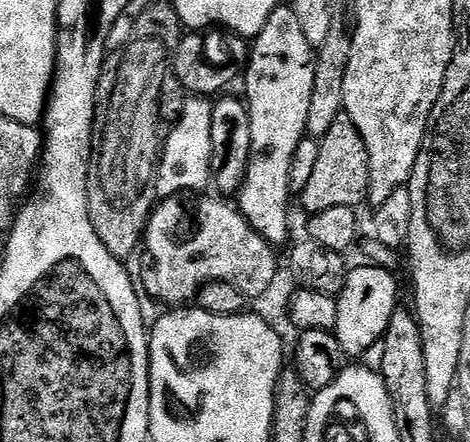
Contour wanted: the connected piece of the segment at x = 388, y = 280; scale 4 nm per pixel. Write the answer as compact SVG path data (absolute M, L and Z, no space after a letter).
M366 267L353 268L345 279L345 288L336 297L338 320L335 335L346 357L361 356L368 348L376 349L382 343L391 318L399 311L394 273L387 268Z

